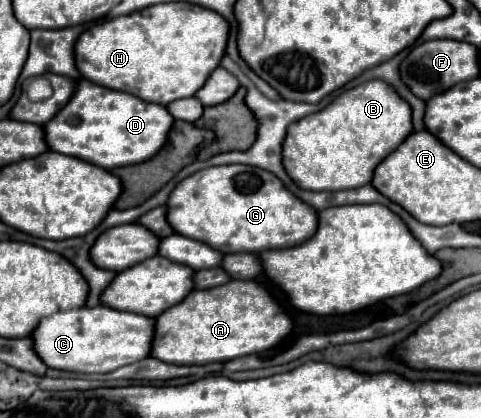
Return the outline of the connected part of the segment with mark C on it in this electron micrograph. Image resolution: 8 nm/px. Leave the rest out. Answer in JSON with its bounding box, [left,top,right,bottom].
[31,306,153,374]

